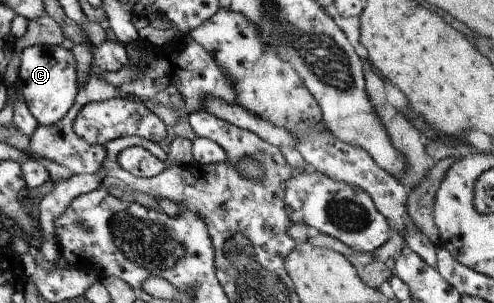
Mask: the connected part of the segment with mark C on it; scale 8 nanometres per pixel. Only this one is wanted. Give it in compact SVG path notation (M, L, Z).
M31 45L20 54L19 80L17 86L31 116L38 125L52 125L73 105L78 90L73 55L63 45Z

